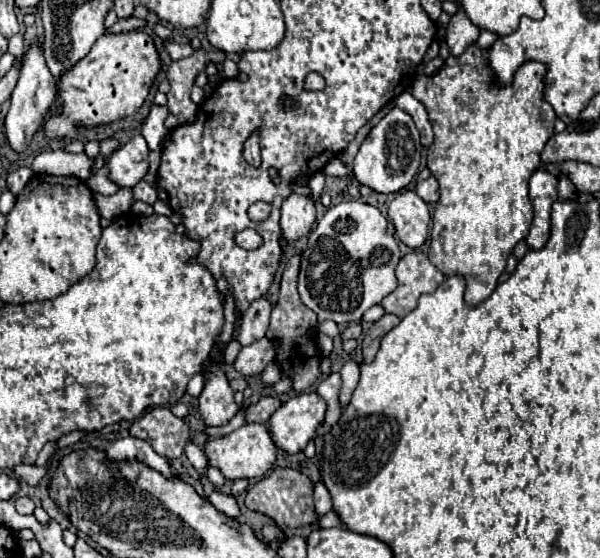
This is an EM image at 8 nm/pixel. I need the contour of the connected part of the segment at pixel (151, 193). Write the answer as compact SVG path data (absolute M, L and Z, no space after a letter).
M140 182L140 184L136 184L132 190L134 190L134 198L136 198L136 200L142 200L142 202L146 202L146 204L154 204L154 202L158 200L156 188L154 188L152 184L148 184L148 182Z

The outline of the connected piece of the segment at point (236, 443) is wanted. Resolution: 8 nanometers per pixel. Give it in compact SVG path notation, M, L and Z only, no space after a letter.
M244 424L242 428L238 428L236 432L210 440L204 448L208 464L210 466L218 466L222 470L222 474L230 480L236 478L260 478L264 476L276 462L276 444L270 436L270 430L266 424Z

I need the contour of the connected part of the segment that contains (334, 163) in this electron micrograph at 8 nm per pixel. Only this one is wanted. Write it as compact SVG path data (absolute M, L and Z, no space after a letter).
M332 158L332 160L324 166L324 174L336 176L336 178L346 178L346 176L350 174L350 166L346 166L340 158Z

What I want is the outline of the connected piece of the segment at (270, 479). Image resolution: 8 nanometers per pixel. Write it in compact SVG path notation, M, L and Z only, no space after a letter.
M274 468L266 478L262 478L256 486L252 486L246 494L246 506L254 512L260 512L268 518L272 518L280 528L302 528L302 526L314 526L318 524L320 516L314 510L312 500L314 484L312 480L292 468Z

